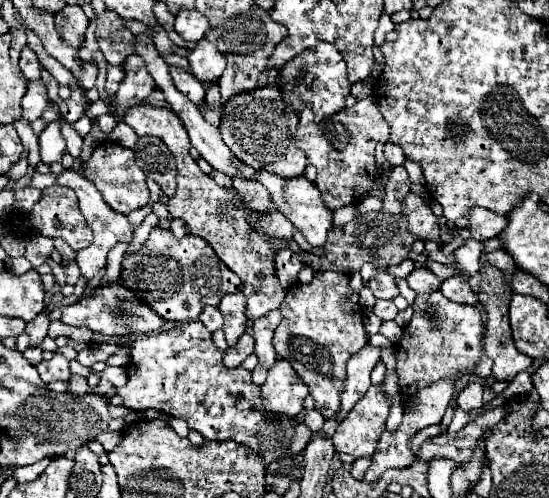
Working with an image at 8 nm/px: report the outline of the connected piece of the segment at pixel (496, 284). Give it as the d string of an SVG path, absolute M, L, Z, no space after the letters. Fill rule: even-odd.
M486 264L480 270L482 276L482 284L480 284L480 304L484 306L486 314L488 314L488 322L486 322L486 334L484 334L484 354L494 362L492 366L492 376L498 382L510 382L514 380L514 376L522 370L528 370L532 366L532 358L522 354L516 346L514 346L514 338L510 332L510 320L508 320L508 304L512 298L512 288L508 284L504 284L502 272L490 264Z

